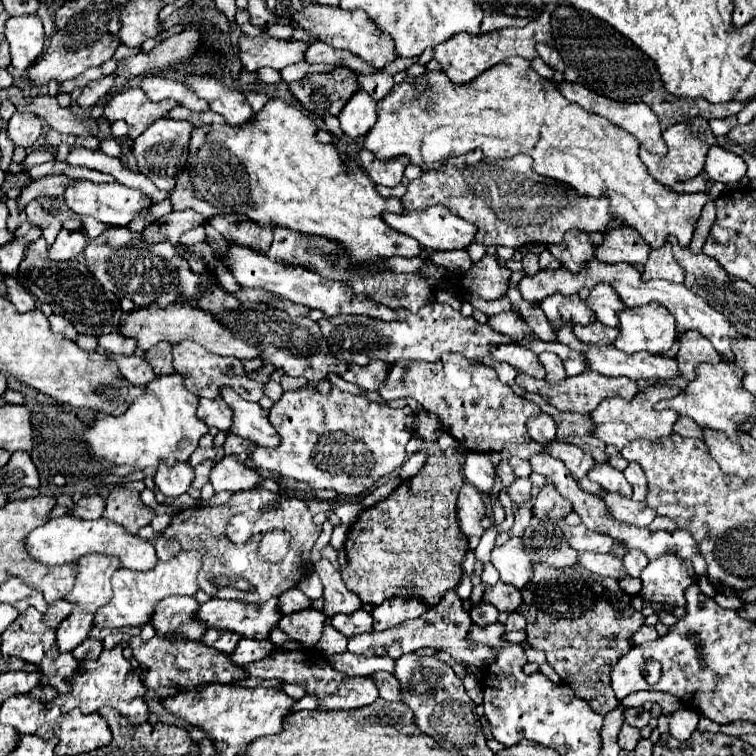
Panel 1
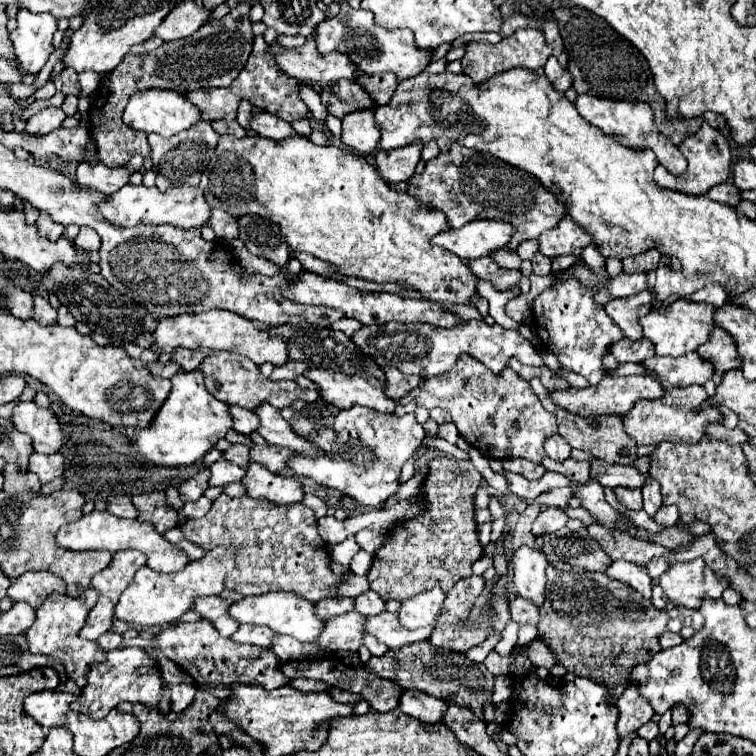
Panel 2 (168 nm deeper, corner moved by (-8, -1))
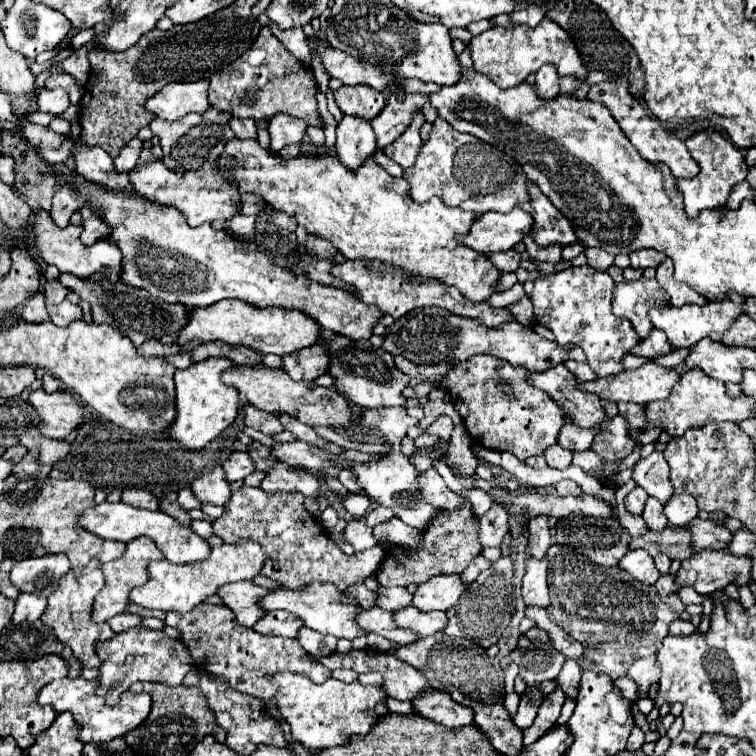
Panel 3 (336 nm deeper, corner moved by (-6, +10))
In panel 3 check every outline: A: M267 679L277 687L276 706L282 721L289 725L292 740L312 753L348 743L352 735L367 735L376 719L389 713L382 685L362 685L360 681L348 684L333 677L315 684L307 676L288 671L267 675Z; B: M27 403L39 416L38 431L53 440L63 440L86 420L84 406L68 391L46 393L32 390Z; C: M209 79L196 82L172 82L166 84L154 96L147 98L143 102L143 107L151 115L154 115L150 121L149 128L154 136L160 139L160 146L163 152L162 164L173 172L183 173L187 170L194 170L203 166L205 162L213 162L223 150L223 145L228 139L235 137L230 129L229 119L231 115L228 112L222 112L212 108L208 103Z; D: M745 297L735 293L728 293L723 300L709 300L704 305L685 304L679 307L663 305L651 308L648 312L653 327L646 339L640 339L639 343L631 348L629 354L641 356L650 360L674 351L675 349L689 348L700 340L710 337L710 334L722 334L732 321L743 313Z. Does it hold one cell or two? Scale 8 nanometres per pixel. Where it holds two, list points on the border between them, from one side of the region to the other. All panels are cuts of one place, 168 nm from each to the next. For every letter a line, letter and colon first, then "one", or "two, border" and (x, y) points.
A: one
B: one
C: two, border (210, 106), (201, 113), (187, 113), (181, 118), (171, 121), (157, 116), (154, 117)
D: two, border (653, 327), (660, 329), (675, 348)

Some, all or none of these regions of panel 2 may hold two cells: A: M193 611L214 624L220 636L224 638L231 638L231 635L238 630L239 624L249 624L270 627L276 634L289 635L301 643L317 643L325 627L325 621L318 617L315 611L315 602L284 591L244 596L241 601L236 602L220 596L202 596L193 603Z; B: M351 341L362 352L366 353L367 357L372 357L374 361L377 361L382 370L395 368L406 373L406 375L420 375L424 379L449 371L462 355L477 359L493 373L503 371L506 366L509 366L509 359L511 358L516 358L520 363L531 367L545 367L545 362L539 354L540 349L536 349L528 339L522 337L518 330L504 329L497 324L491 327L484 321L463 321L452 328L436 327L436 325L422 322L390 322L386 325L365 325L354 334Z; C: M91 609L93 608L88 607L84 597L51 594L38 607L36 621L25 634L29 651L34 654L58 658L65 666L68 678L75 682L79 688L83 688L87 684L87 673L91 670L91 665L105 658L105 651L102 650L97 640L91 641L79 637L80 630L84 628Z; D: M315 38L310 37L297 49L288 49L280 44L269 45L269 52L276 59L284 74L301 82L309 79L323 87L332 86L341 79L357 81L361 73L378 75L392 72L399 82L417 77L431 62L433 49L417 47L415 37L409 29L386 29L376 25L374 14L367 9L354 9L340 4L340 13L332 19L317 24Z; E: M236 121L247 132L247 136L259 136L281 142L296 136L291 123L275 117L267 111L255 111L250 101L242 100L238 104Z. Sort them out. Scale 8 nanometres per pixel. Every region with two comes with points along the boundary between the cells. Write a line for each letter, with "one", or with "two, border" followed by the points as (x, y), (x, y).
A: two, border (235, 602), (228, 608), (228, 613), (238, 624)
B: one
C: one
D: two, border (315, 39), (316, 46), (321, 51), (325, 53), (338, 51), (345, 54), (361, 72)
E: two, border (254, 110), (248, 124), (258, 135)

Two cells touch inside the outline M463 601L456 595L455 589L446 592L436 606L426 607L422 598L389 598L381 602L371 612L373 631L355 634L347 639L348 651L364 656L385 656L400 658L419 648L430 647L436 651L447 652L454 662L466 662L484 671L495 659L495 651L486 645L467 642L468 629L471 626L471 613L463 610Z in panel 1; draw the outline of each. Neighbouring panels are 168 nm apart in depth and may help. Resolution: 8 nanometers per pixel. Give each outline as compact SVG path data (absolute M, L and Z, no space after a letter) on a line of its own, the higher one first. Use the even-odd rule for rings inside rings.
M455 589L446 592L444 598L436 606L428 608L420 617L407 620L391 630L371 631L371 633L355 634L347 639L348 651L364 656L385 656L400 658L411 654L419 648L430 647L436 651L447 652L454 662L466 662L484 671L495 659L495 651L486 645L475 645L467 642L468 629L471 626L471 613L463 610L463 601L456 595Z
M389 598L371 612L373 631L391 630L407 620L420 617L428 610L422 598Z

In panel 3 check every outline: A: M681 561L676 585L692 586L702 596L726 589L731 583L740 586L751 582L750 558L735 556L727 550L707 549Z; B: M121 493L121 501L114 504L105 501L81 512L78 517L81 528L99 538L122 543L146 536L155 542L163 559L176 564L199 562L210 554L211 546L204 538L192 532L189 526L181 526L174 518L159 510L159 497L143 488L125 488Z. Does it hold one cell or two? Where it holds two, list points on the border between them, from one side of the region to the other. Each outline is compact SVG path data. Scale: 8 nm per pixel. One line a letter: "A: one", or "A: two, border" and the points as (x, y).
A: one
B: two, border (121, 502), (145, 509), (158, 509)

